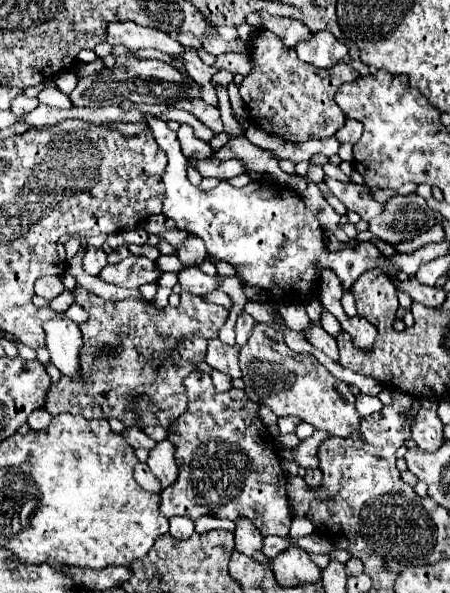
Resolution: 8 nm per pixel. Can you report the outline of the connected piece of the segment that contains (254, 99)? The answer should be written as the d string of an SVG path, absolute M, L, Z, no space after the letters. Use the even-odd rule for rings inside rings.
M265 28L253 36L251 64L253 70L245 76L239 94L263 130L289 142L305 142L311 138L329 138L345 124L345 114L333 96L341 84L361 78L349 64L339 62L331 68L315 68L301 62L293 48L287 48L279 36Z

